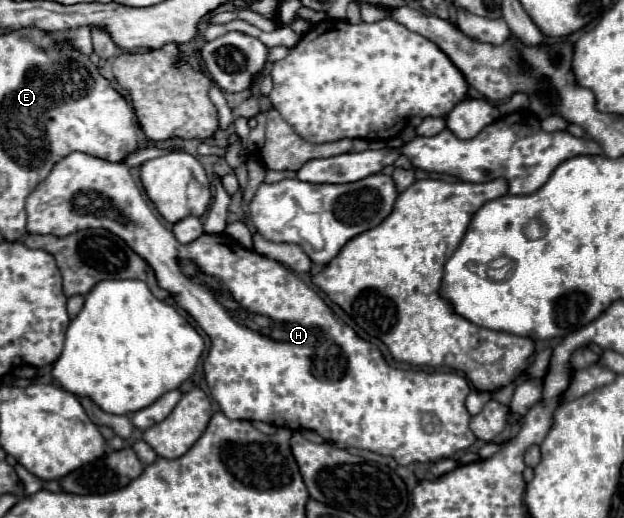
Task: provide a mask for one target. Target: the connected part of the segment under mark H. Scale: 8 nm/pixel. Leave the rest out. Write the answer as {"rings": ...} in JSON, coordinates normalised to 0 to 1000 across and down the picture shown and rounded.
{"rings":[[[117,293],[91,313],[82,336],[53,367],[40,405],[46,452],[111,456],[136,440],[168,440],[194,456],[194,463],[245,517],[255,552],[280,575],[284,591],[293,595],[341,660],[325,714],[338,764],[364,807],[415,811],[463,830],[502,830],[540,865],[591,869],[627,880],[646,900],[720,884],[761,857],[764,846],[752,826],[755,803],[745,788],[745,768],[755,749],[742,726],[627,710],[607,672],[579,656],[479,533],[444,502],[386,479],[364,452],[361,467],[357,452],[322,452],[293,475],[236,398],[200,313],[181,317],[136,301],[133,293]]]}

